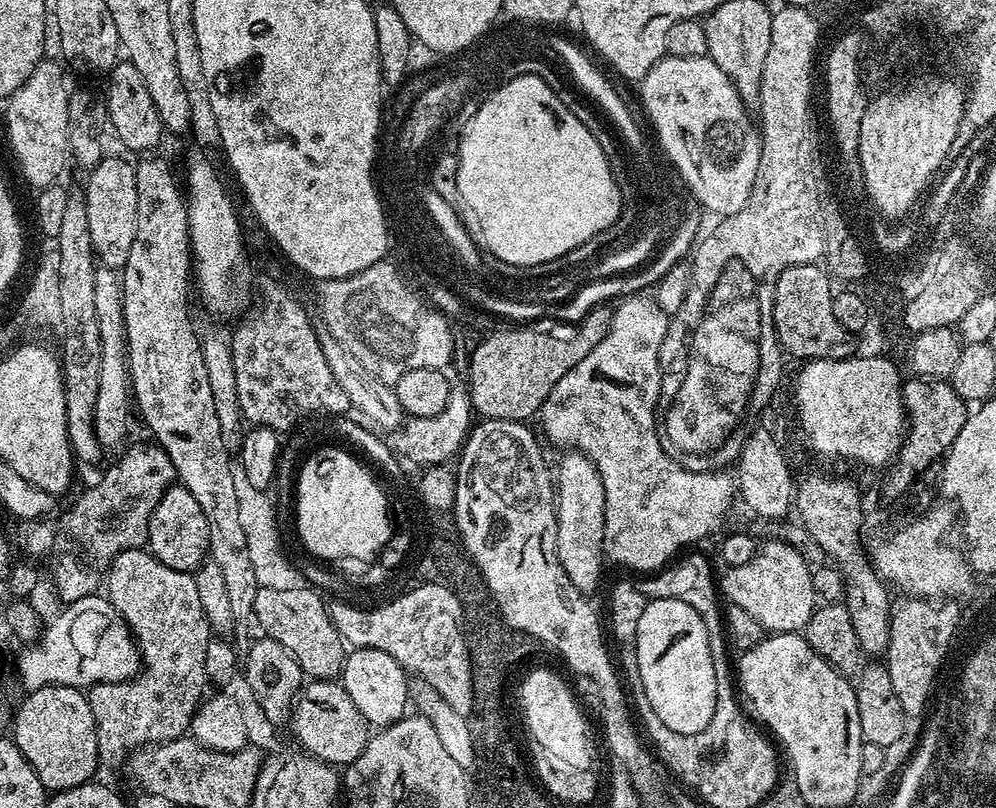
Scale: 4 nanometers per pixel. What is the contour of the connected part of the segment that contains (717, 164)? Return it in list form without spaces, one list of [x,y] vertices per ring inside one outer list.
[[[665,55],[663,60],[650,69],[639,81],[640,100],[648,111],[648,120],[656,127],[656,136],[664,147],[663,155],[675,168],[681,181],[696,195],[696,200],[708,212],[717,212],[723,218],[730,214],[738,214],[742,206],[746,206],[746,198],[750,198],[750,190],[754,186],[754,174],[758,174],[758,158],[760,157],[760,133],[757,121],[750,113],[738,90],[712,61],[709,55],[702,58],[678,58]]]

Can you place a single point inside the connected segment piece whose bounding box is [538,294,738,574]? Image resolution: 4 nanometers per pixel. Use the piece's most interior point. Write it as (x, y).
(605, 408)

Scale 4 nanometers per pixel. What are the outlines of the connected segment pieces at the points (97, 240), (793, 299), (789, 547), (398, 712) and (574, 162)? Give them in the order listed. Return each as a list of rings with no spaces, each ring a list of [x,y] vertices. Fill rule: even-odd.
[[[105,155],[103,160],[98,162],[98,166],[94,166],[88,173],[88,185],[82,188],[84,201],[86,202],[86,218],[90,218],[90,242],[92,243],[93,253],[98,254],[98,260],[103,267],[113,270],[123,269],[126,258],[130,258],[130,246],[134,243],[134,230],[138,230],[138,190],[134,183],[134,174],[136,173],[136,164],[133,161],[123,160],[120,156]]]
[[[819,263],[790,266],[780,272],[778,282],[774,286],[774,310],[772,311],[772,317],[774,318],[776,337],[781,349],[787,355],[789,352],[790,355],[797,356],[800,362],[810,360],[845,360],[848,356],[853,355],[854,352],[854,348],[852,348],[853,333],[847,332],[842,326],[842,322],[838,322],[838,318],[834,318],[834,306],[832,305],[834,288],[831,288],[826,281],[820,280],[820,267]]]
[[[772,538],[759,545],[756,556],[746,566],[728,568],[725,576],[719,577],[718,588],[728,604],[750,610],[769,633],[800,632],[818,606],[811,571],[798,549],[783,538]]]
[[[352,648],[344,657],[344,671],[342,673],[342,683],[346,694],[350,694],[354,706],[362,710],[362,718],[368,720],[369,725],[377,729],[388,727],[390,724],[397,724],[404,719],[410,708],[408,699],[409,677],[404,671],[404,667],[390,654],[382,650],[373,648]]]
[[[542,77],[534,78],[514,78],[505,80],[480,104],[480,109],[472,116],[472,121],[459,133],[459,142],[462,144],[461,164],[457,166],[458,170],[458,190],[463,207],[468,207],[472,211],[472,216],[476,219],[476,224],[480,227],[479,239],[486,247],[493,249],[503,262],[516,264],[520,268],[530,267],[536,264],[548,263],[557,259],[559,256],[574,250],[576,246],[582,246],[595,241],[599,232],[604,232],[613,227],[619,221],[622,211],[622,199],[619,186],[611,174],[611,168],[608,165],[606,154],[602,147],[595,140],[594,134],[576,120],[574,114],[568,112],[567,107],[563,105],[553,92],[550,86]]]

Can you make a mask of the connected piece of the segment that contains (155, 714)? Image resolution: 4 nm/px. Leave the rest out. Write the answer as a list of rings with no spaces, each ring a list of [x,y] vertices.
[[[144,548],[120,552],[111,557],[109,564],[112,565],[108,568],[106,595],[136,639],[142,667],[128,680],[93,684],[87,689],[86,695],[90,714],[94,714],[96,723],[96,755],[103,763],[105,760],[108,764],[120,764],[124,759],[125,763],[130,754],[153,742],[176,740],[191,729],[192,716],[205,695],[204,684],[209,683],[206,674],[206,646],[210,639],[210,629],[206,610],[202,610],[202,601],[198,598],[198,586],[193,573],[166,566]]]

